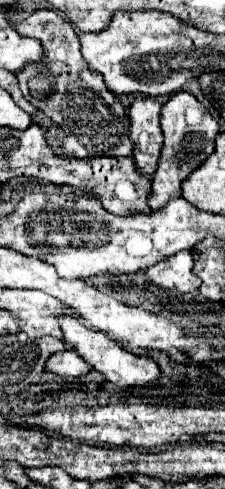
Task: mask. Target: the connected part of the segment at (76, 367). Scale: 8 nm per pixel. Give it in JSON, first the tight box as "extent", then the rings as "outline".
{"extent":[46,348,92,378],"outline":[[[66,348],[64,352],[54,354],[48,362],[46,362],[46,370],[60,374],[60,376],[68,376],[68,378],[76,378],[76,376],[86,376],[92,366],[78,356],[78,352],[74,352],[74,348]]]}

